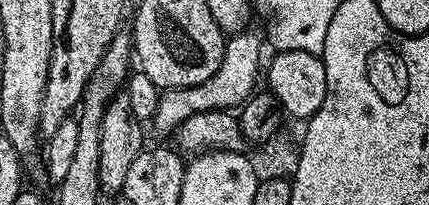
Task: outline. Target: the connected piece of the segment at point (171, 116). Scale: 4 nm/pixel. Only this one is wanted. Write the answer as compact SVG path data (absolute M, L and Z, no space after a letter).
M244 30L234 33L223 45L223 61L219 67L219 72L213 74L213 78L209 78L205 82L201 82L192 88L164 88L160 91L159 101L157 102L157 114L153 121L153 127L159 132L174 133L175 128L183 120L189 118L190 115L203 112L207 109L235 110L244 105L256 91L255 83L261 80L261 61L263 56L263 44L265 48L265 40L262 35L259 36L252 30Z

